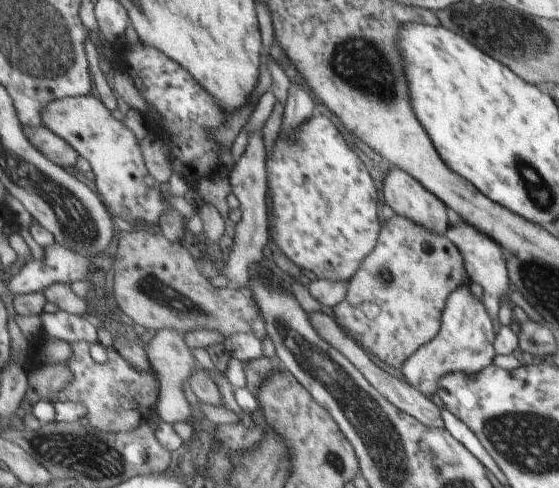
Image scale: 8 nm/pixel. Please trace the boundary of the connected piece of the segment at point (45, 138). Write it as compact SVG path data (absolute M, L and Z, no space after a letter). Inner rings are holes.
M26 126L25 132L34 147L38 148L48 159L62 166L78 164L78 156L81 155L77 148L49 127L32 128L32 126Z

